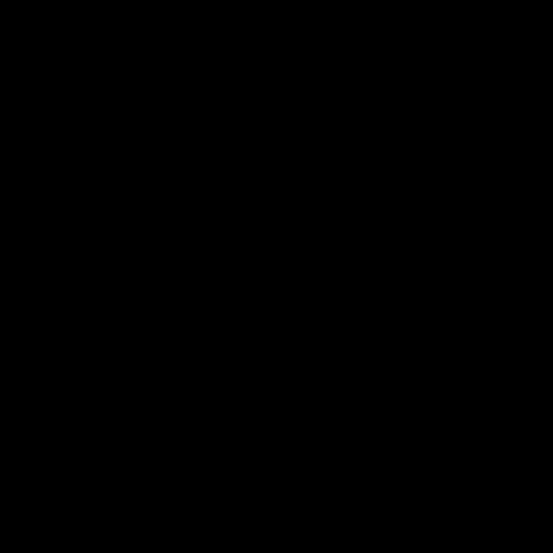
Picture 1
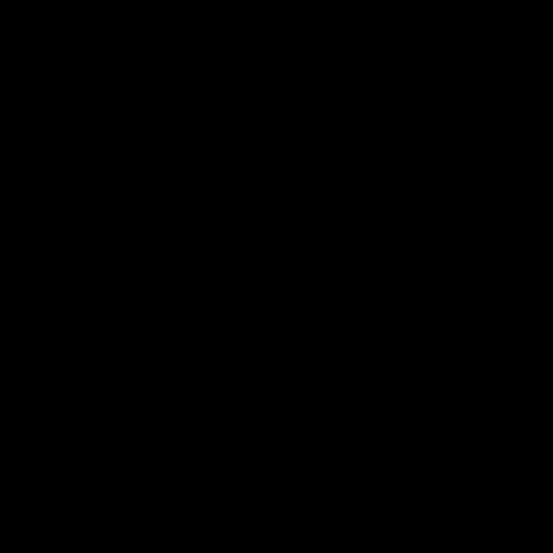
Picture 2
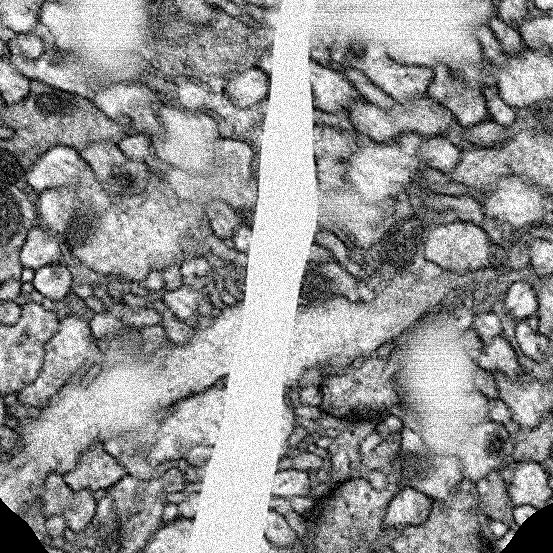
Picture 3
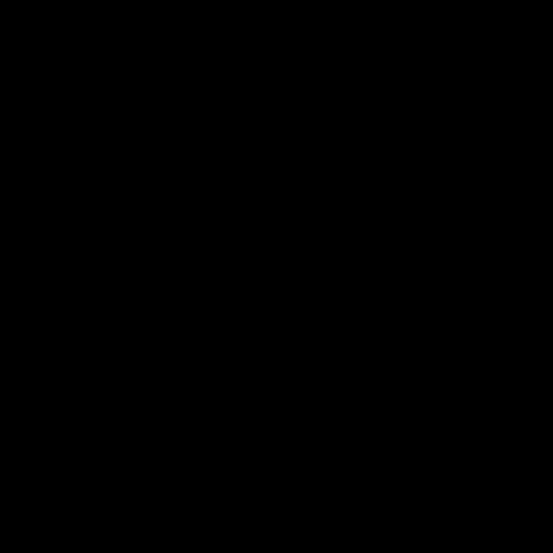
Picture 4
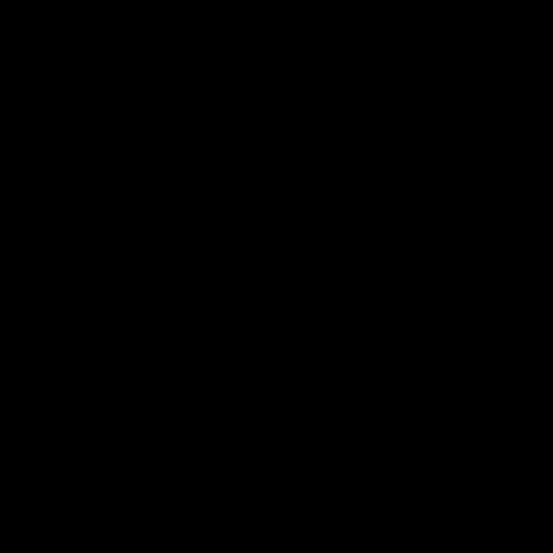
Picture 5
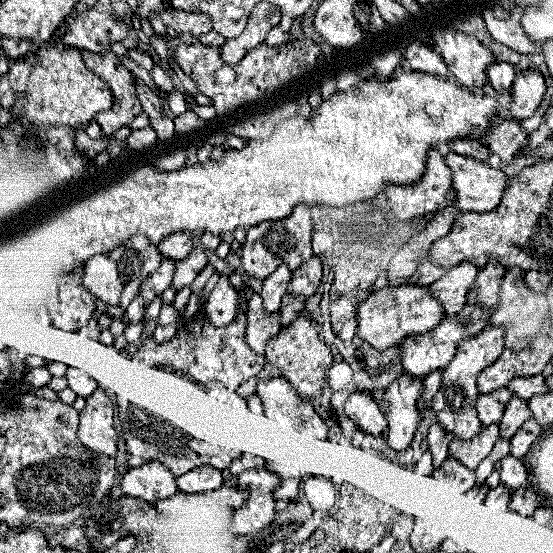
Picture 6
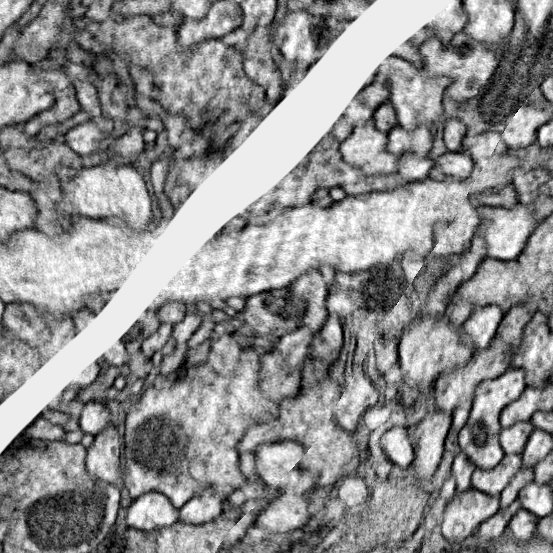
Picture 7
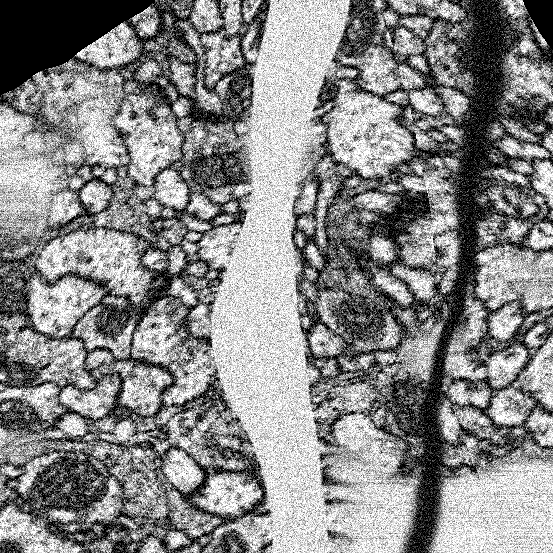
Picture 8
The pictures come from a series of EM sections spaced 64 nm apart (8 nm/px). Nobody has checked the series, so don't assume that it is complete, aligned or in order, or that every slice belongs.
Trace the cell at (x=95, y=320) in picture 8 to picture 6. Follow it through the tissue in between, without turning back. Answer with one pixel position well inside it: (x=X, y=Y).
(x=207, y=478)

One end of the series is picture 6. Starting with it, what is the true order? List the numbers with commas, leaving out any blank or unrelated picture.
6, 7, 3, 8

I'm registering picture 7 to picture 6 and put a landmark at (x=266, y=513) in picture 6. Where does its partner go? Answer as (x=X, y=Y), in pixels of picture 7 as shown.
(x=295, y=519)

